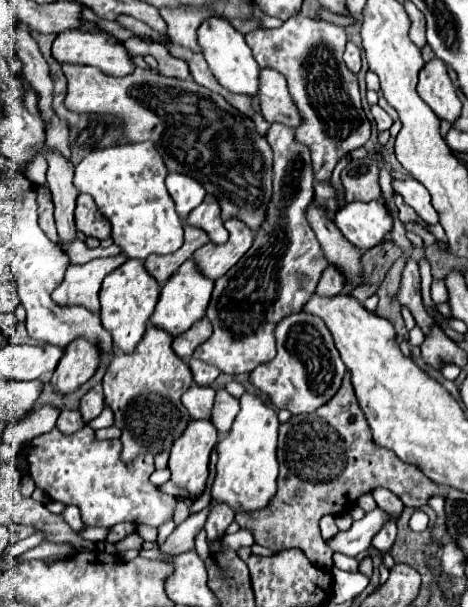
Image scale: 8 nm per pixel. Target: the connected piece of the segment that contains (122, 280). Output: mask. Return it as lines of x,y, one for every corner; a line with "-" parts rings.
128,260
124,266
114,270
114,274
108,274
104,278
102,290
100,290
100,304
102,304
102,326
112,334
114,346
120,352
132,352
136,344
142,340
146,332
146,322
150,320
154,306
160,296
160,284
146,272
144,264
138,260

